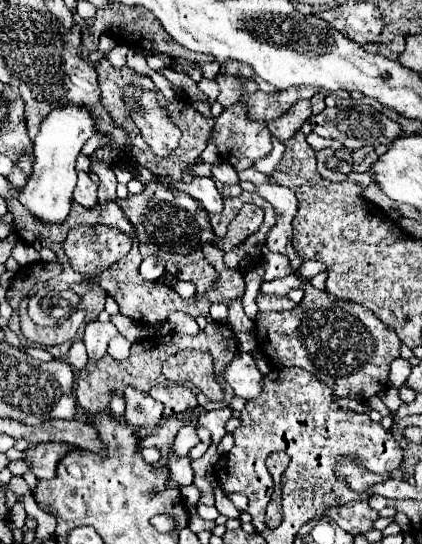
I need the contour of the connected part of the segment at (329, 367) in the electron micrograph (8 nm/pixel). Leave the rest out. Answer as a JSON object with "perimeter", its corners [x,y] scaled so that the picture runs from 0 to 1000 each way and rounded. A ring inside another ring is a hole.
{"perimeter":[[[735,515],[716,555],[682,574],[607,577],[607,632],[645,673],[711,673],[782,710],[801,732],[863,739],[915,713],[924,665],[948,654],[948,621],[882,570],[825,551],[796,551],[749,533]]]}

